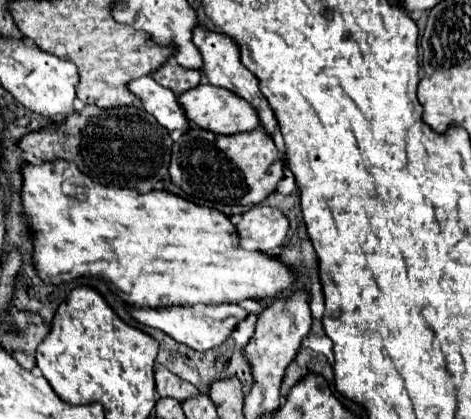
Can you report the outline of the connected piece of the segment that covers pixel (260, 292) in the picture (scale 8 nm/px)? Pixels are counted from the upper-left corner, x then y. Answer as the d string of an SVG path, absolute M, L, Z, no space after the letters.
M52 160L42 164L26 162L20 170L22 170L20 190L22 210L34 240L32 264L42 282L64 284L88 276L106 280L110 290L118 294L126 304L130 304L128 312L136 322L150 328L158 328L176 342L182 342L194 350L204 352L216 348L232 334L236 324L248 316L248 312L238 304L222 302L240 302L246 298L274 298L294 284L292 272L276 258L270 258L262 252L246 252L236 248L234 226L230 224L228 216L224 216L216 208L196 206L166 190L138 194L132 188L102 186L90 180L86 174L82 174L76 168L76 164L64 160Z

